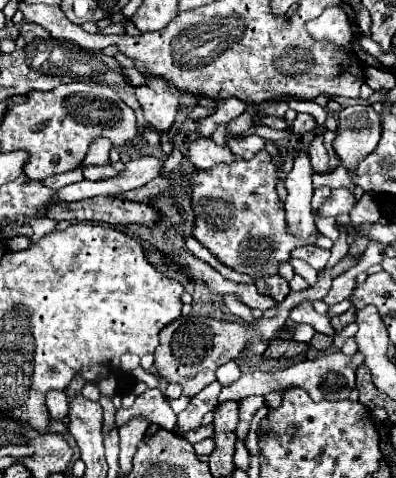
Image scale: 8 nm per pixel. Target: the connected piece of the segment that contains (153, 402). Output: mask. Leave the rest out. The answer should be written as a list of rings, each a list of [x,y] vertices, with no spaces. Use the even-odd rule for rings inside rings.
[[[146,389],[142,395],[136,397],[136,401],[130,409],[120,409],[116,413],[116,427],[124,425],[124,421],[128,421],[136,415],[148,417],[152,423],[160,425],[166,431],[174,431],[178,427],[178,417],[172,411],[172,407],[168,405],[168,401],[164,399],[160,389]]]

